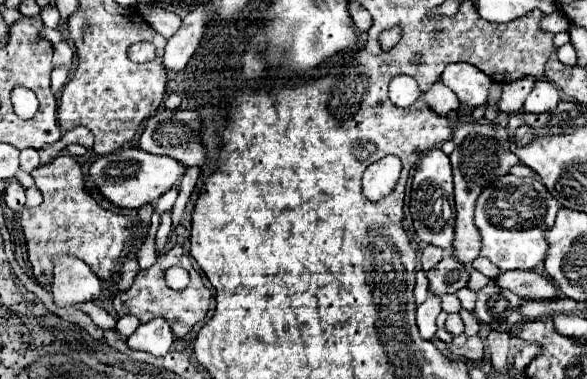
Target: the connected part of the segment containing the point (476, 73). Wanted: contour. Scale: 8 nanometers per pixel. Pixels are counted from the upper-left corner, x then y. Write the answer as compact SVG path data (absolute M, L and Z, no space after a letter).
M465 62L449 64L441 74L441 80L447 88L451 88L457 94L459 102L465 106L477 108L487 102L487 90L491 86L491 78L473 64Z

